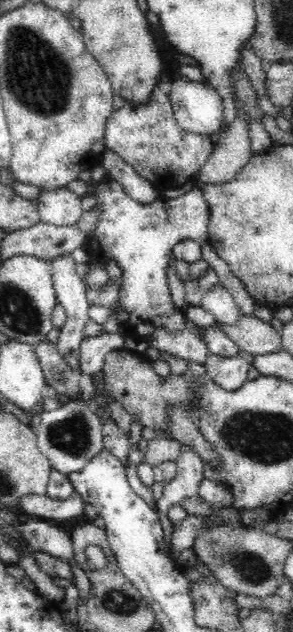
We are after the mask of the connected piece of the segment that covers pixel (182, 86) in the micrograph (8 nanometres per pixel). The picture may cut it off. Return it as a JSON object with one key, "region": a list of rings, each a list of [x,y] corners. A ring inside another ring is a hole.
{"region":[[[179,73],[171,85],[169,99],[185,133],[211,137],[225,129],[225,105],[215,87],[199,81],[199,77],[187,81]]]}

